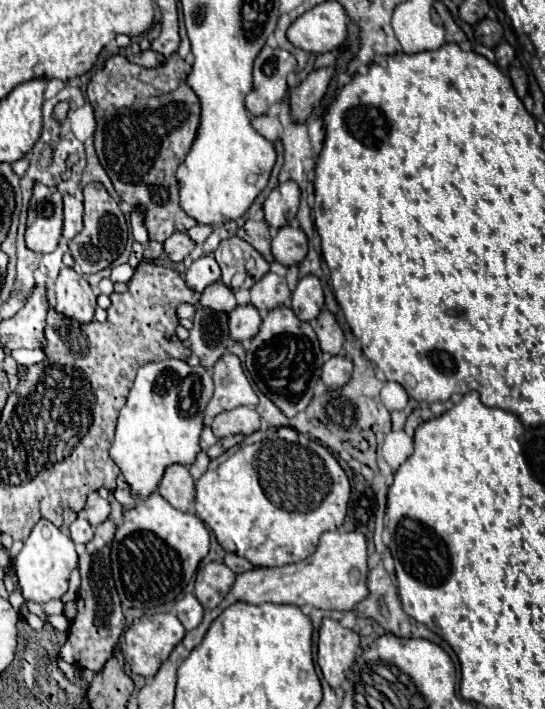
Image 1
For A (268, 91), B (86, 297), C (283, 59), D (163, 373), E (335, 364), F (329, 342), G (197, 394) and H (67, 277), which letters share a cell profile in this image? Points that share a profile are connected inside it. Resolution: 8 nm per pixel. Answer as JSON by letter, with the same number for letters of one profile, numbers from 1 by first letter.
{"A":1,"B":2,"C":1,"D":3,"E":4,"F":5,"G":3,"H":2}

